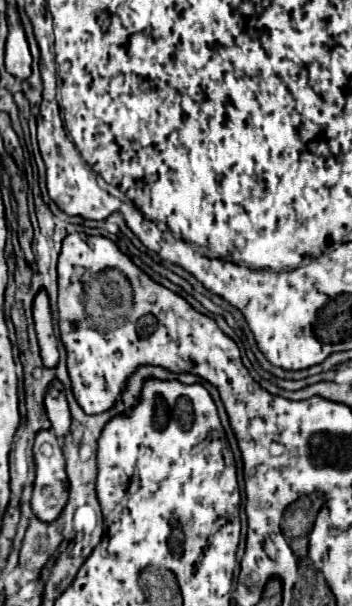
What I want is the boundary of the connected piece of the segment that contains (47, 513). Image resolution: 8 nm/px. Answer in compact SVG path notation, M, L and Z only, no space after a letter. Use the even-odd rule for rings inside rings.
M40 431L34 443L36 481L32 495L32 511L44 523L56 521L68 501L68 477L60 439L54 431Z

